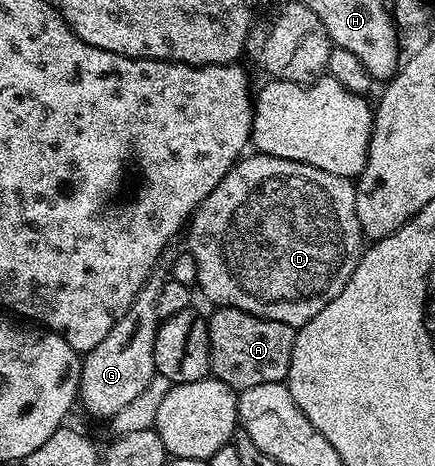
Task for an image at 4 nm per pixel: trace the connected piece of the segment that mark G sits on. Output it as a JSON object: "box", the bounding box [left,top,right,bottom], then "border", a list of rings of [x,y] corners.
{"box":[79,251,174,419],"border":[[[166,251],[157,260],[157,266],[149,272],[149,278],[135,295],[135,299],[127,307],[127,311],[107,331],[99,347],[84,354],[81,362],[81,387],[79,405],[82,405],[93,417],[112,419],[117,412],[123,411],[128,403],[144,393],[151,383],[157,368],[155,367],[155,335],[159,318],[157,303],[159,291],[163,291],[165,282],[170,280],[174,254]]]}

